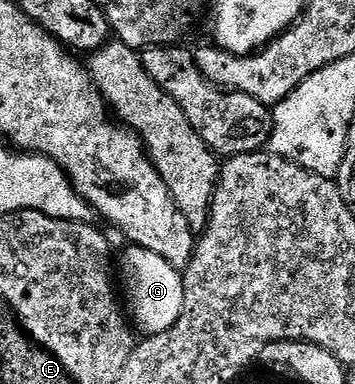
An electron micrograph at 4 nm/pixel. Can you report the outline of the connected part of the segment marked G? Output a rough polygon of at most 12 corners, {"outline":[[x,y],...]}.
{"outline":[[130,245],[121,257],[137,332],[168,331],[184,307],[182,273]]}

